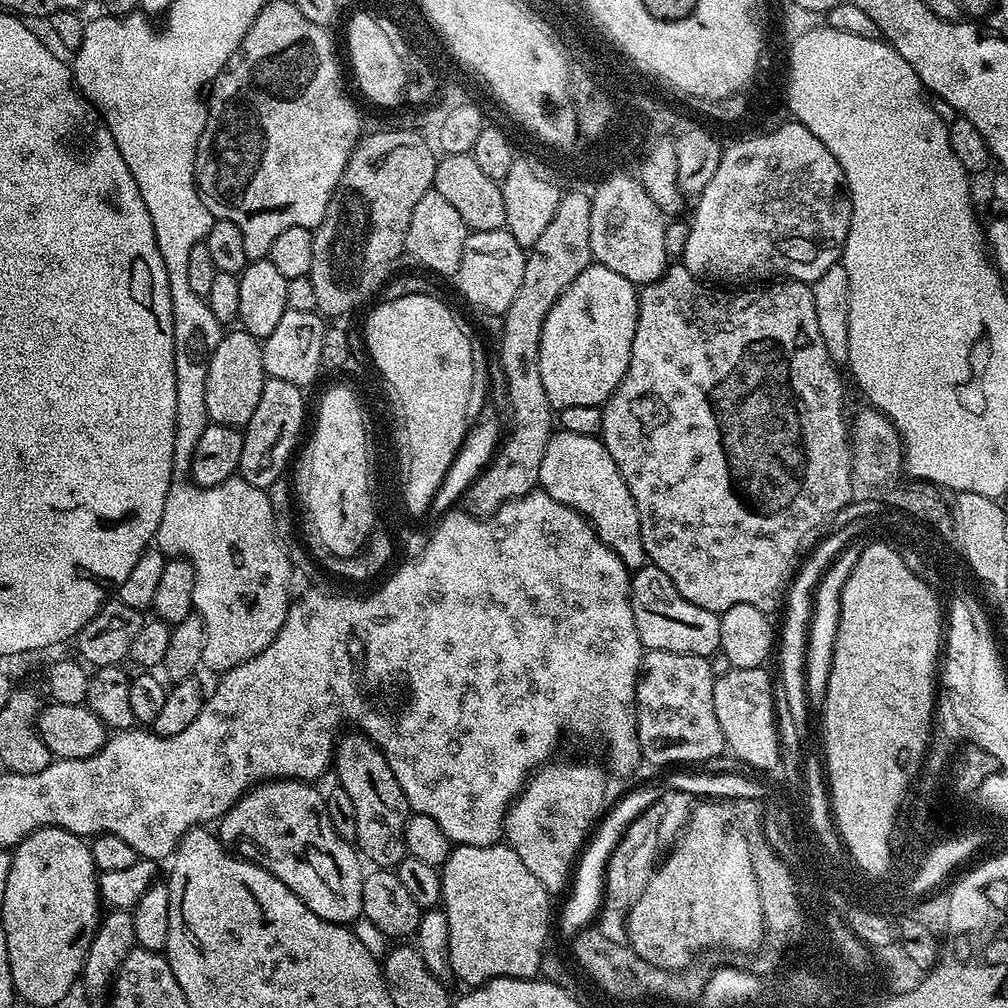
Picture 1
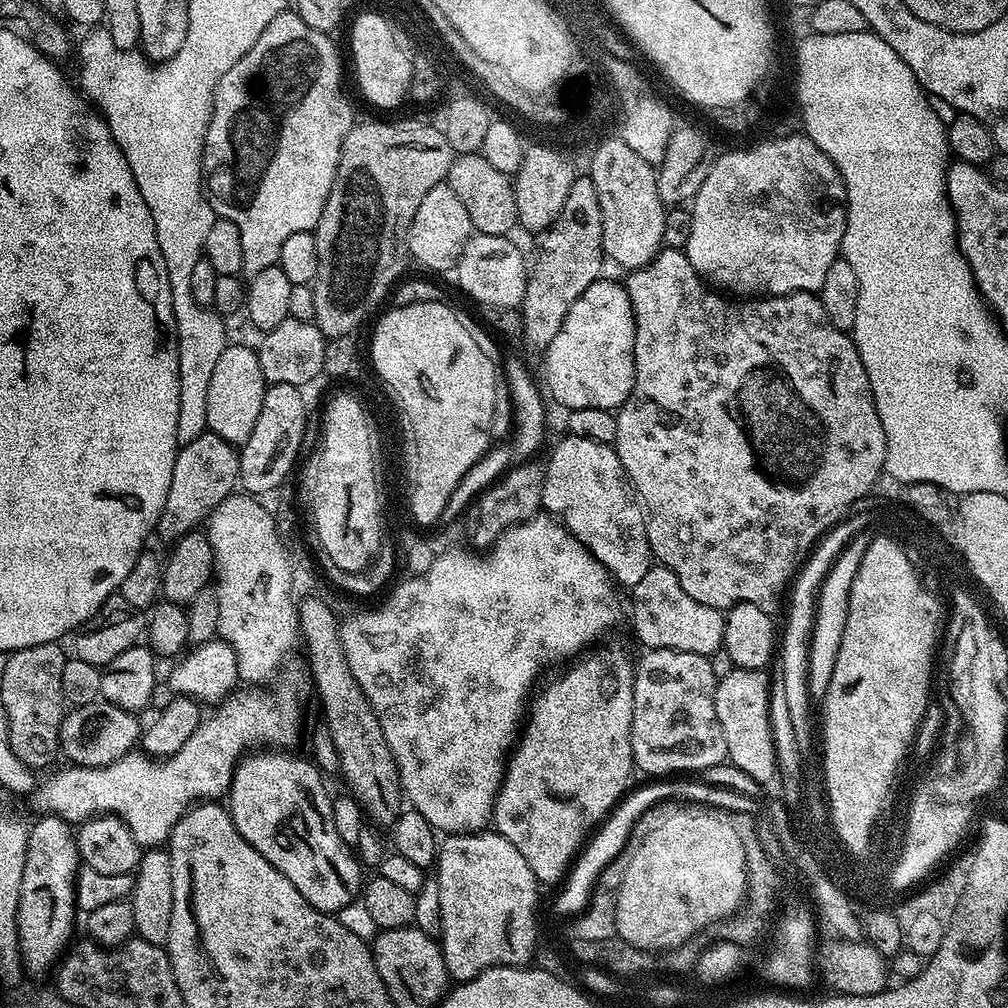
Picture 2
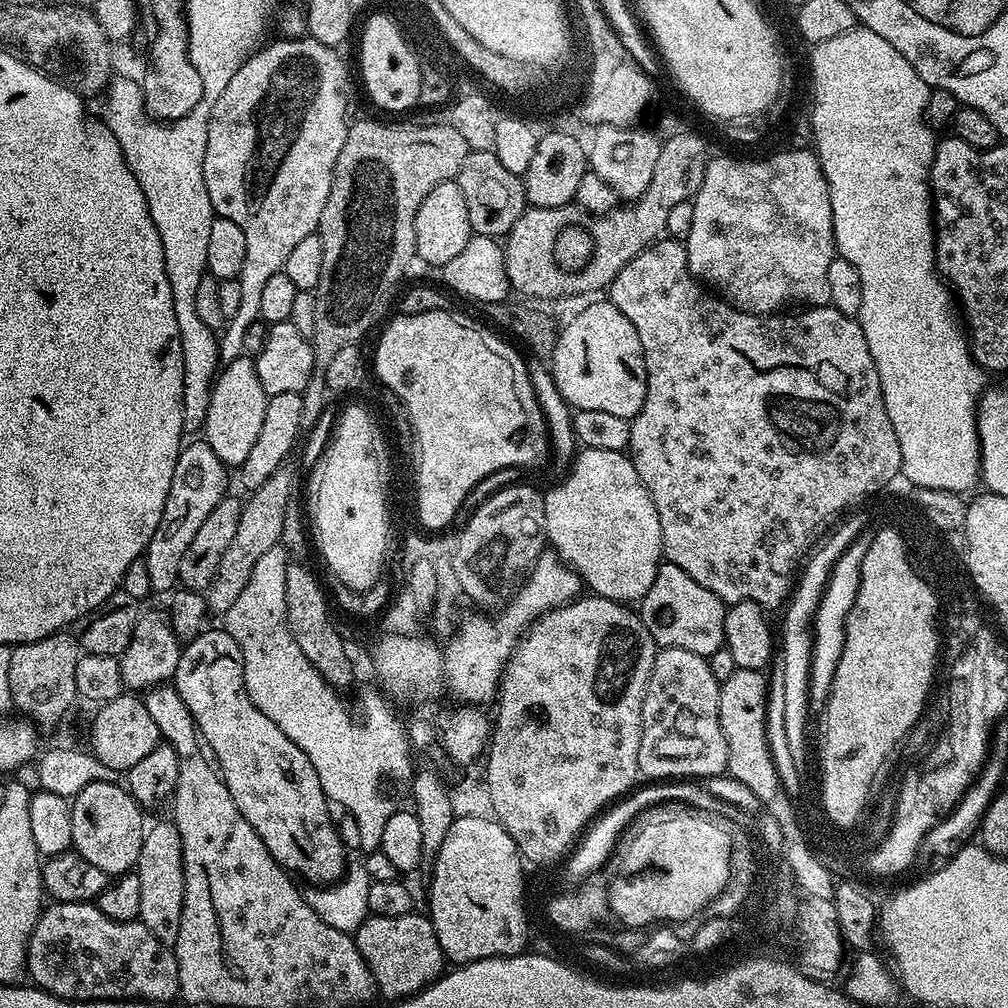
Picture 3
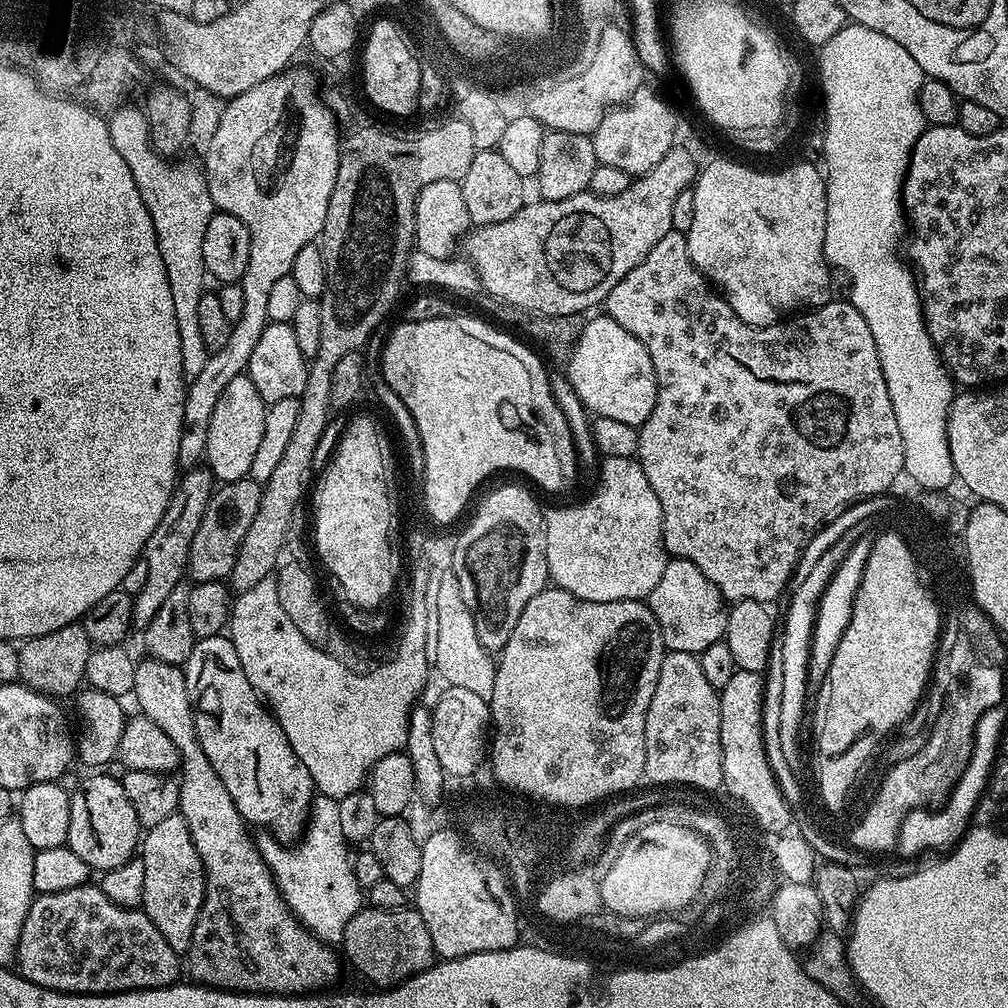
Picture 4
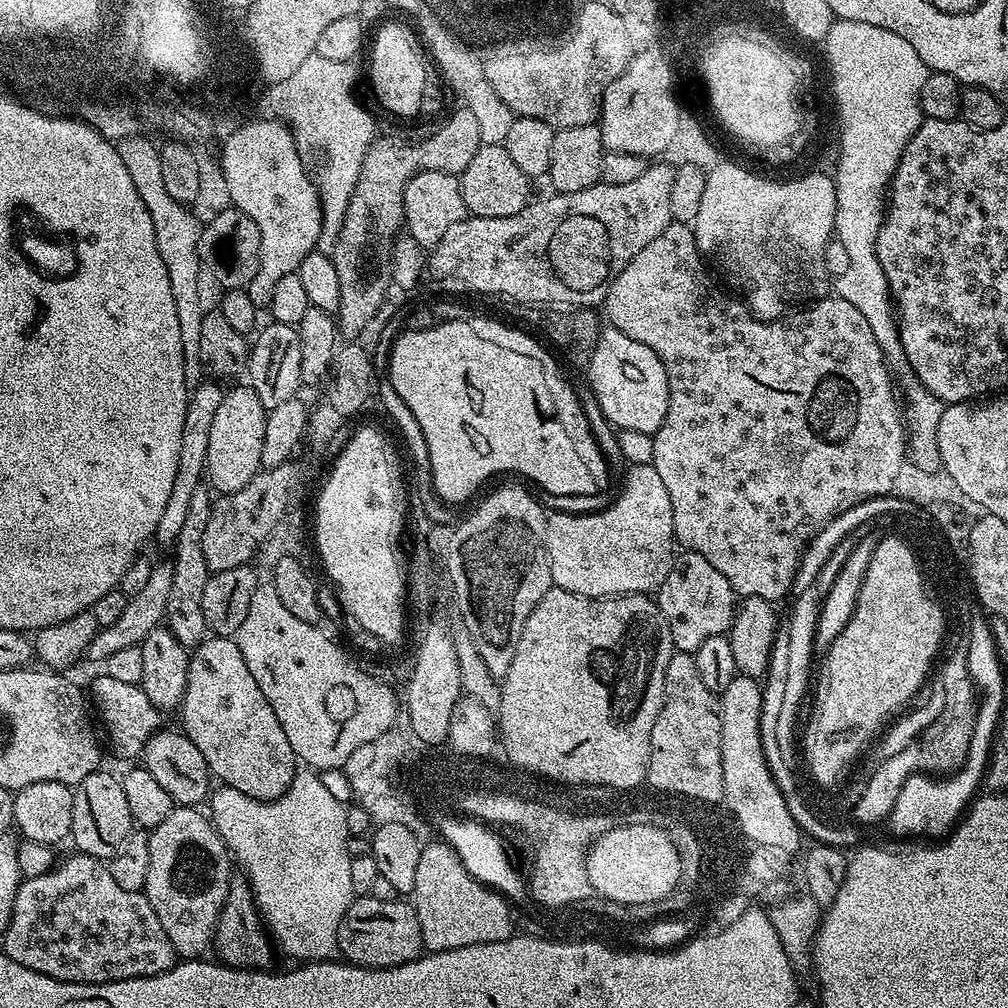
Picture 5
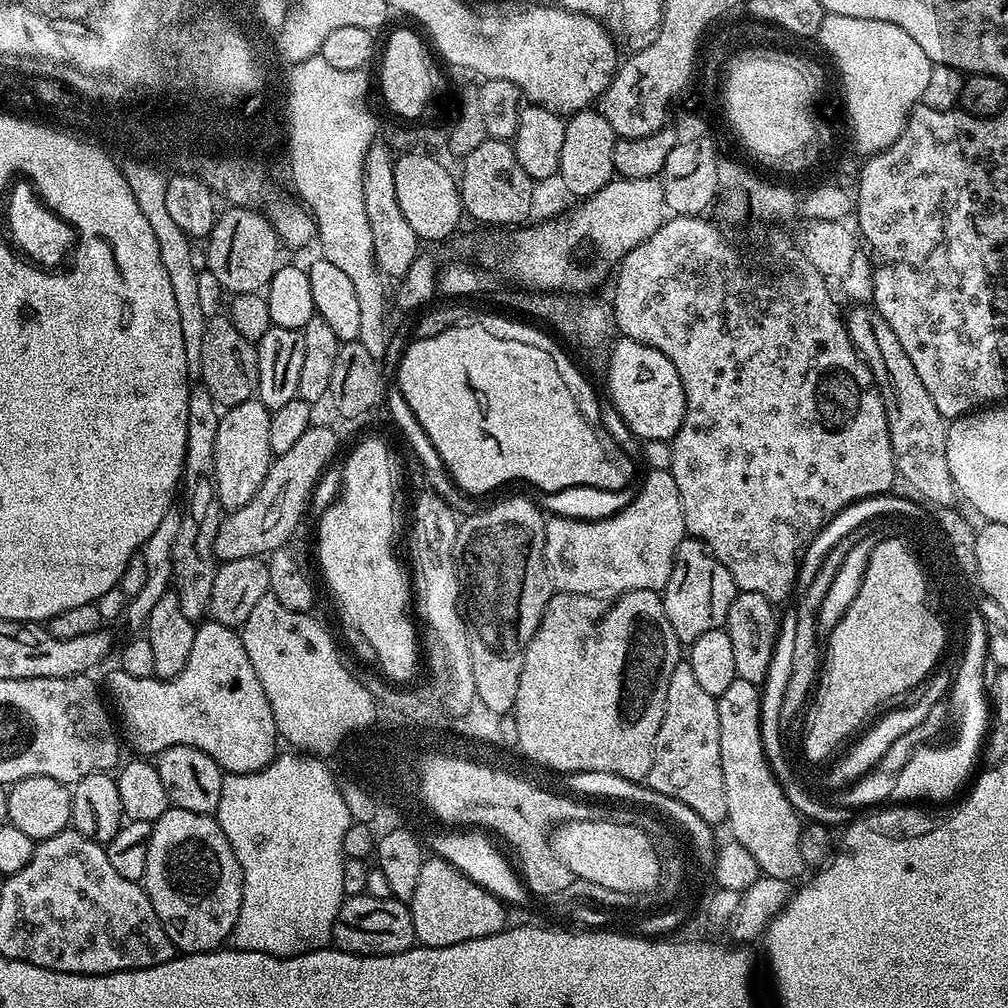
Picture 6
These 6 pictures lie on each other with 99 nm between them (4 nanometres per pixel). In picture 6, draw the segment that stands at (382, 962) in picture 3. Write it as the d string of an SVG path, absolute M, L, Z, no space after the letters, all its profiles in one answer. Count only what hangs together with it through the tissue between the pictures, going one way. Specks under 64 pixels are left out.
M367 894L347 897L343 906L338 910L336 925L332 927L332 940L335 947L355 956L385 956L405 952L407 948L416 944L412 909L405 901L395 898L387 900L386 898L374 898Z

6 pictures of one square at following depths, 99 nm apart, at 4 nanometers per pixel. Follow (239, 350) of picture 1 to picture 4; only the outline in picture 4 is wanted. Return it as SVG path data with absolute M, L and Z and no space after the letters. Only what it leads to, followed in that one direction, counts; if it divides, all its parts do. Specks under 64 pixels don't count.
M246 374L232 379L226 390L222 390L222 398L218 398L218 406L214 406L214 414L210 417L210 435L206 438L204 451L206 467L217 481L229 484L248 476L254 453L262 443L262 430L266 430L267 413L258 386L254 386Z

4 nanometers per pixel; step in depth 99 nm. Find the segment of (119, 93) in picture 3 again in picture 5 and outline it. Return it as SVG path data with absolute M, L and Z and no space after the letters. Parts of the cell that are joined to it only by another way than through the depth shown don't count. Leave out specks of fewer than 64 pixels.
M128 140L124 144L124 158L126 170L142 198L146 202L146 210L150 210L150 222L154 222L154 242L158 246L158 254L162 254L162 262L170 274L170 291L174 293L174 302L178 306L178 326L182 326L182 354L184 355L184 377L189 389L198 387L202 382L204 364L198 354L198 338L202 334L202 318L206 311L205 305L200 305L200 272L202 276L202 261L200 258L200 235L196 233L196 224L192 224L192 216L188 212L180 212L172 200L168 200L166 186L160 184L160 164L156 164L156 152L144 144L144 140Z

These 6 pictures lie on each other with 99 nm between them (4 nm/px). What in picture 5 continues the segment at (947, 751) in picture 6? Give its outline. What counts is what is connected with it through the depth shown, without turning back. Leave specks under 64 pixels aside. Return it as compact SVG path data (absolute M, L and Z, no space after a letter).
M984 612L976 616L976 620L966 620L966 633L969 638L969 654L967 655L967 675L971 677L973 685L981 692L979 699L977 720L971 740L971 748L964 765L957 771L947 776L931 776L928 774L915 774L907 778L904 782L896 804L894 804L888 817L888 825L898 836L936 836L938 838L945 835L963 815L968 803L975 797L975 790L981 780L983 781L988 761L990 758L991 741L995 737L996 729L999 725L1000 715L1004 711L1004 674L1000 656L996 653L996 640L992 637L992 628L988 625L989 617Z

